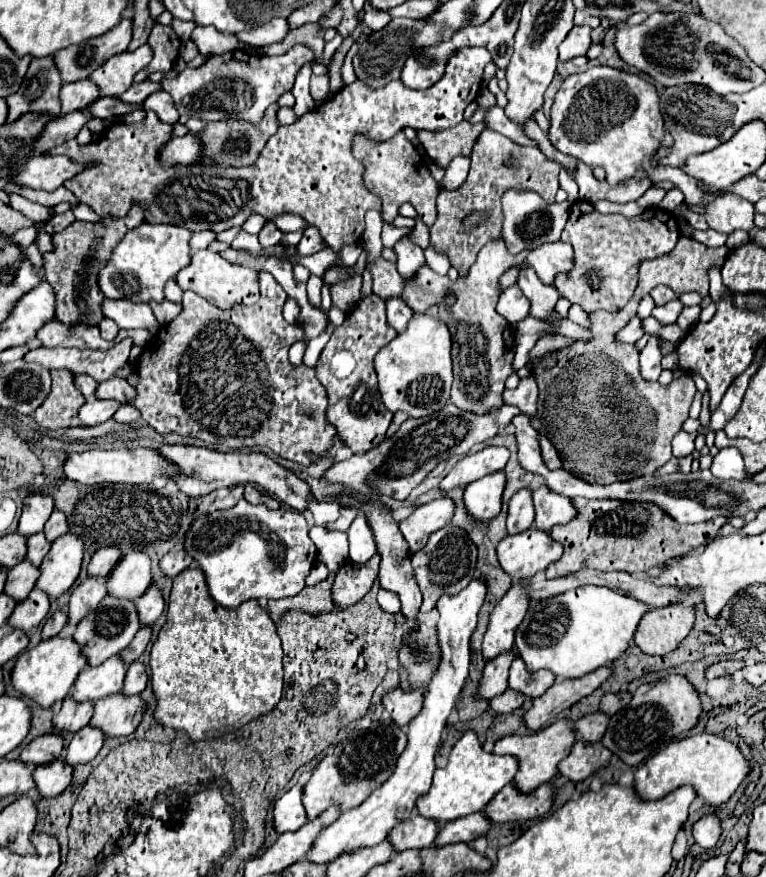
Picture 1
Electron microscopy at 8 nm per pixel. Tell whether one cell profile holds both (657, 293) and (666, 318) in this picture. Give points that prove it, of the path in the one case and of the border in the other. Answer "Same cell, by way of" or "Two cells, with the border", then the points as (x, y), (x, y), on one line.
Two cells, with the border (656, 305), (663, 305), (667, 302), (672, 302), (673, 300), (679, 299)

